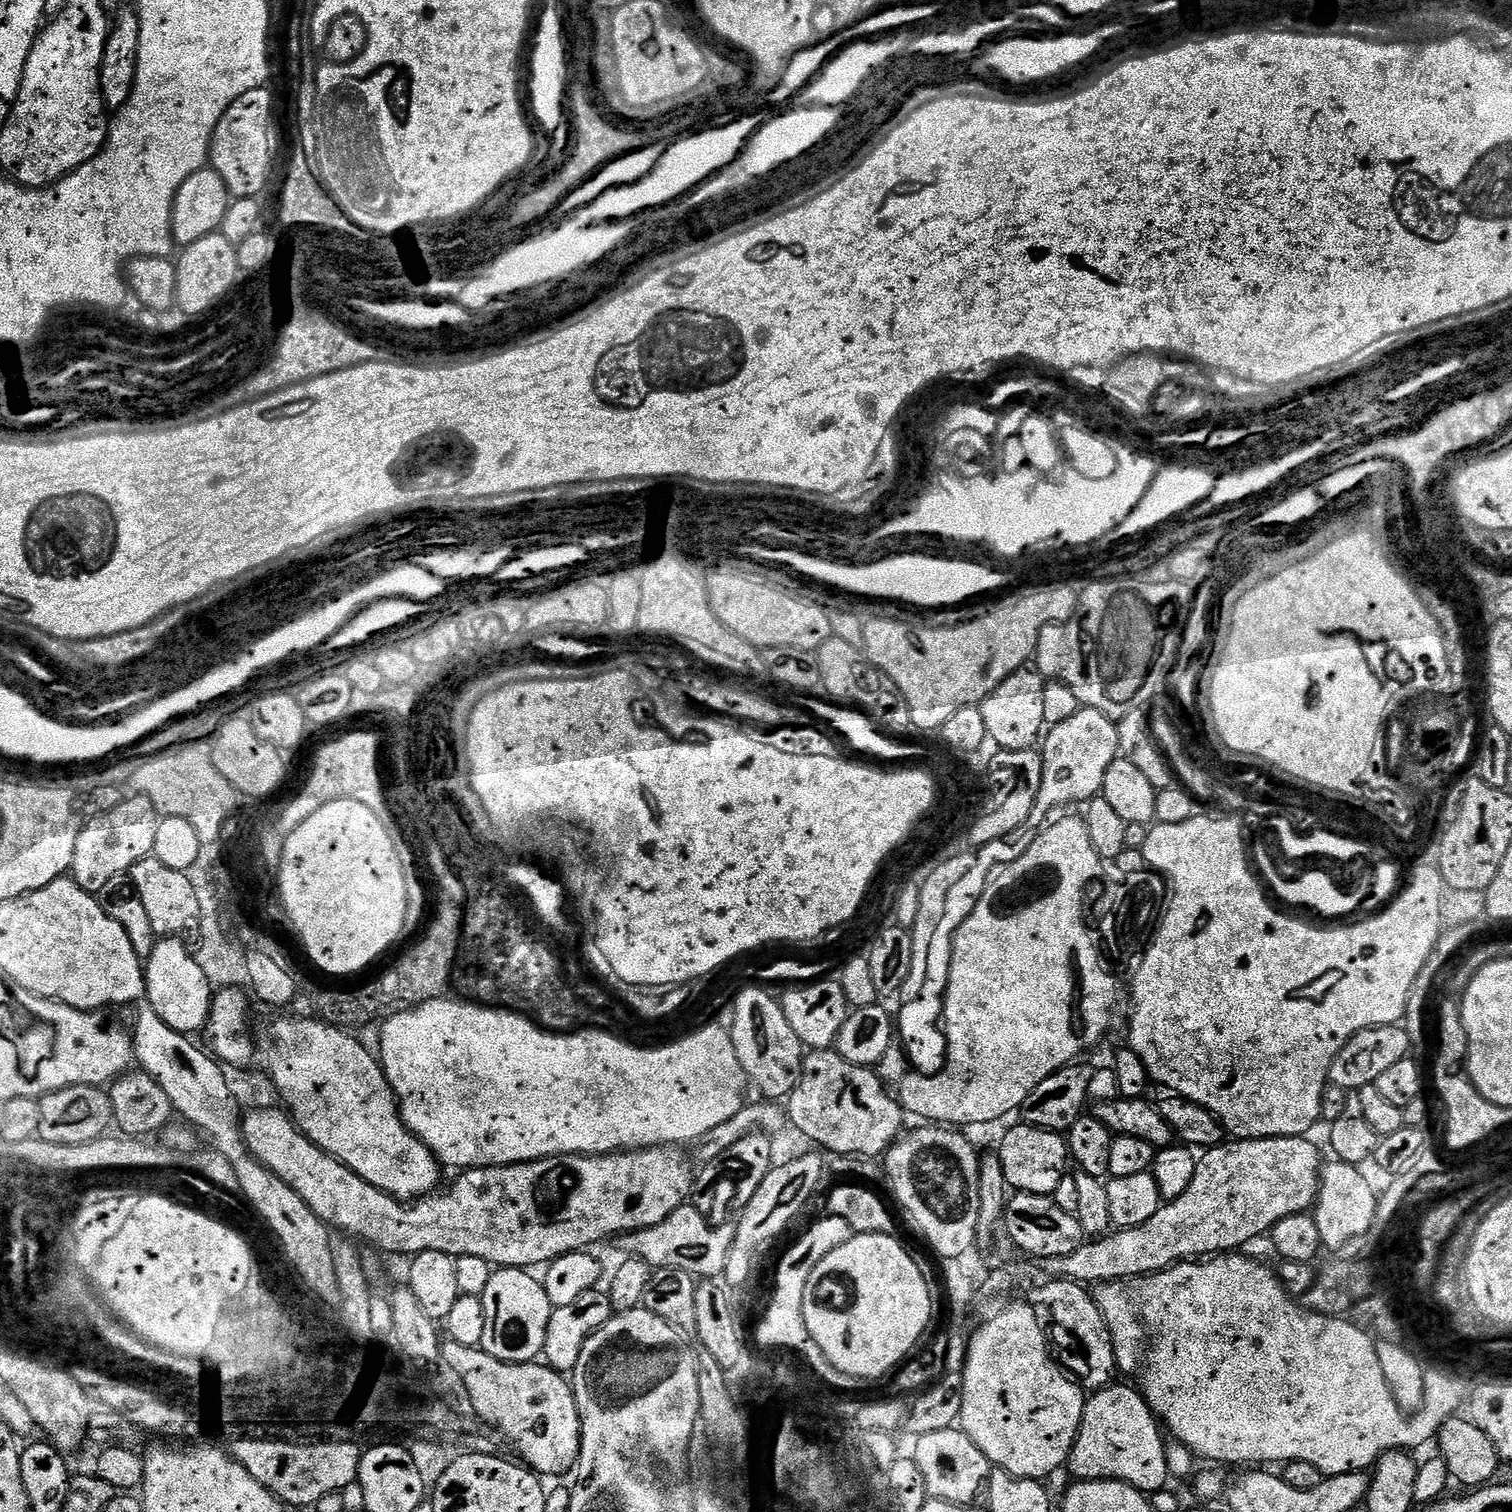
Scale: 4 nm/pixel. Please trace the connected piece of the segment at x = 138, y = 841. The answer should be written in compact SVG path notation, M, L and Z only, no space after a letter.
M139 794L129 795L118 806L114 806L114 810L89 819L78 834L70 869L71 879L82 886L82 890L93 894L103 893L109 885L119 881L116 879L123 872L124 875L131 873L132 867L152 855L161 819L154 802Z

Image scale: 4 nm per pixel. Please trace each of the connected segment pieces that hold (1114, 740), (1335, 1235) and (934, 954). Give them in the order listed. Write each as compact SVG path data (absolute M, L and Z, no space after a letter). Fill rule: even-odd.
M1081 707L1069 721L1053 725L1043 739L1040 753L1043 760L1042 784L1030 818L1009 834L1007 840L997 841L993 850L1002 866L1013 864L1028 852L1049 821L1049 814L1060 806L1074 802L1087 803L1102 791L1106 770L1119 757L1117 723L1093 708Z
M1332 1162L1320 1174L1320 1191L1314 1205L1314 1215L1318 1222L1318 1234L1322 1234L1324 1248L1344 1248L1351 1240L1359 1236L1368 1236L1372 1230L1377 1189L1372 1189L1372 1184L1363 1176L1361 1169L1355 1164L1341 1164Z
M984 862L971 867L966 877L960 878L958 884L950 890L945 898L942 911L946 915L932 940L922 948L922 955L918 960L918 992L916 998L910 999L898 1012L898 1040L904 1043L904 1052L913 1064L915 1071L921 1076L934 1076L941 1072L944 1063L948 1061L948 1040L944 1036L942 1017L944 1015L944 996L948 992L948 975L952 969L952 943L956 932L966 922L966 918L981 900L990 882L988 868Z

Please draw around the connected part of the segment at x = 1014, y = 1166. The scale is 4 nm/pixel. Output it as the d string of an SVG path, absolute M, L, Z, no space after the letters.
M1023 1122L1017 1124L1017 1128L1010 1129L1001 1138L998 1149L1008 1187L1016 1192L1052 1196L1058 1190L1058 1182L1062 1182L1066 1174L1067 1168L1064 1167L1070 1164L1068 1141L1059 1132L1042 1130Z

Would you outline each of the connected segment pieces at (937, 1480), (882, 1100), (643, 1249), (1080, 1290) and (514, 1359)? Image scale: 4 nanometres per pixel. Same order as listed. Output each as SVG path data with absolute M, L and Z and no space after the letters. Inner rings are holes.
M959 1427L938 1430L934 1434L926 1434L915 1441L914 1459L918 1470L925 1479L929 1497L934 1500L945 1500L951 1504L975 1505L976 1495L985 1491L988 1477L992 1475L994 1466L974 1446L974 1442Z
M835 1050L809 1051L804 1058L802 1078L796 1089L786 1098L786 1111L791 1127L801 1131L813 1145L821 1144L825 1153L837 1152L840 1158L883 1157L901 1135L906 1113L893 1097L892 1100L888 1097L883 1082L876 1074L871 1068L846 1062L846 1058L839 1056Z
M685 1206L674 1210L658 1226L623 1233L618 1245L629 1258L645 1260L654 1270L673 1268L686 1270L697 1278L716 1278L724 1271L735 1237L736 1230L731 1223L717 1226L693 1206Z
M1052 1278L1044 1283L1048 1284L1033 1290L1030 1303L1038 1314L1048 1312L1049 1318L1052 1319L1050 1340L1058 1353L1059 1363L1085 1389L1099 1390L1109 1387L1118 1376L1116 1355L1112 1335L1102 1310L1096 1305L1095 1295L1085 1285L1077 1284L1075 1280Z
M497 1267L480 1297L486 1314L480 1348L506 1364L531 1364L544 1350L546 1326L550 1326L553 1306L543 1283L532 1275L522 1268Z

